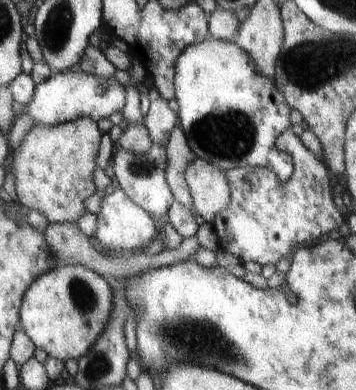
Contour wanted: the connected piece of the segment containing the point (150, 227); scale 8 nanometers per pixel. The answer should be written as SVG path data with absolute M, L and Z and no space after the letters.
M116 186L111 192L105 193L96 217L97 229L92 238L96 245L107 253L113 254L113 251L125 251L125 249L142 250L160 234L155 219L150 217L150 212L136 204L119 186Z

